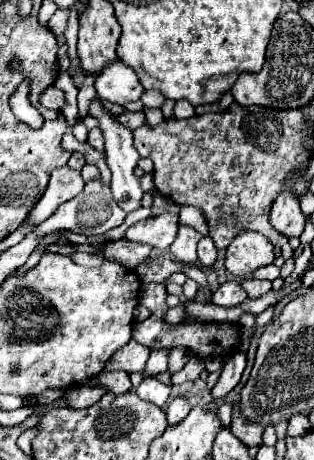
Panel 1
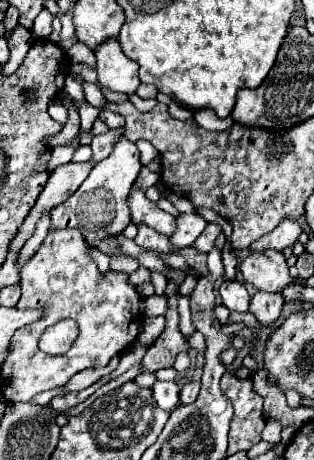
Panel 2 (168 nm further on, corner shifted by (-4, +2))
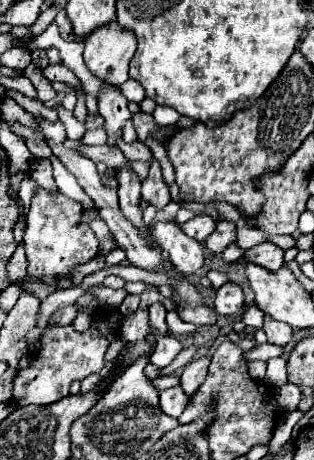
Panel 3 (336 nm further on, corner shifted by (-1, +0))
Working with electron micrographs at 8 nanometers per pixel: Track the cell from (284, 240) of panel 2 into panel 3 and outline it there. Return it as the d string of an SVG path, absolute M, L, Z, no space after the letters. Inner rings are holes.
M263 242L245 252L249 262L255 262L267 270L279 270L283 266L283 250L273 242Z

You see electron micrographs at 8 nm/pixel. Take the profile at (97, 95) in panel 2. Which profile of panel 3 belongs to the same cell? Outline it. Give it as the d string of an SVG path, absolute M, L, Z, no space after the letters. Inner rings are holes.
M49 64L47 68L43 68L43 74L45 74L45 78L49 78L51 82L53 82L53 80L59 80L59 82L67 82L67 84L71 84L71 86L75 86L75 88L81 88L77 76L75 76L67 66L63 66L63 64Z

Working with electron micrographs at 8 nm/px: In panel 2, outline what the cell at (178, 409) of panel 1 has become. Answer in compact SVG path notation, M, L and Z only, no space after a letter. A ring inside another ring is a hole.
M190 380L182 386L180 392L180 404L192 404L200 392L200 380Z

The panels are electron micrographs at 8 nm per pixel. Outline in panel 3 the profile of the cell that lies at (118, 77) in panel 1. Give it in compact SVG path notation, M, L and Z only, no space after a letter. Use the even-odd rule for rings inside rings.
M113 22L93 30L85 38L85 64L99 80L121 86L129 80L129 60L135 48L135 36Z

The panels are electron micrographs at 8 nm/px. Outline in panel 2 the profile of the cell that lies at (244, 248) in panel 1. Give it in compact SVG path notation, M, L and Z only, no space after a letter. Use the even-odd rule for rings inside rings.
M276 250L250 254L246 260L242 260L240 274L246 282L264 292L282 294L286 286L294 284L294 278L288 272L286 258L282 256L282 252Z

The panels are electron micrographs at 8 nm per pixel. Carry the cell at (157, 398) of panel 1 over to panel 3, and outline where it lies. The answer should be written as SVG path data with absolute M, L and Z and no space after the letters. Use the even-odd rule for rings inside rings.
M173 386L173 388L159 392L159 406L171 418L179 418L183 408L187 406L187 402L189 402L189 398L185 396L185 392L179 386Z

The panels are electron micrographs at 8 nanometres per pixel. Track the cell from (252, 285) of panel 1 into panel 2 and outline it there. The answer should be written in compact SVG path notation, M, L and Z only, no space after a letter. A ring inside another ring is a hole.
M256 292L250 300L250 312L260 320L262 326L272 326L282 314L284 300L272 292Z

